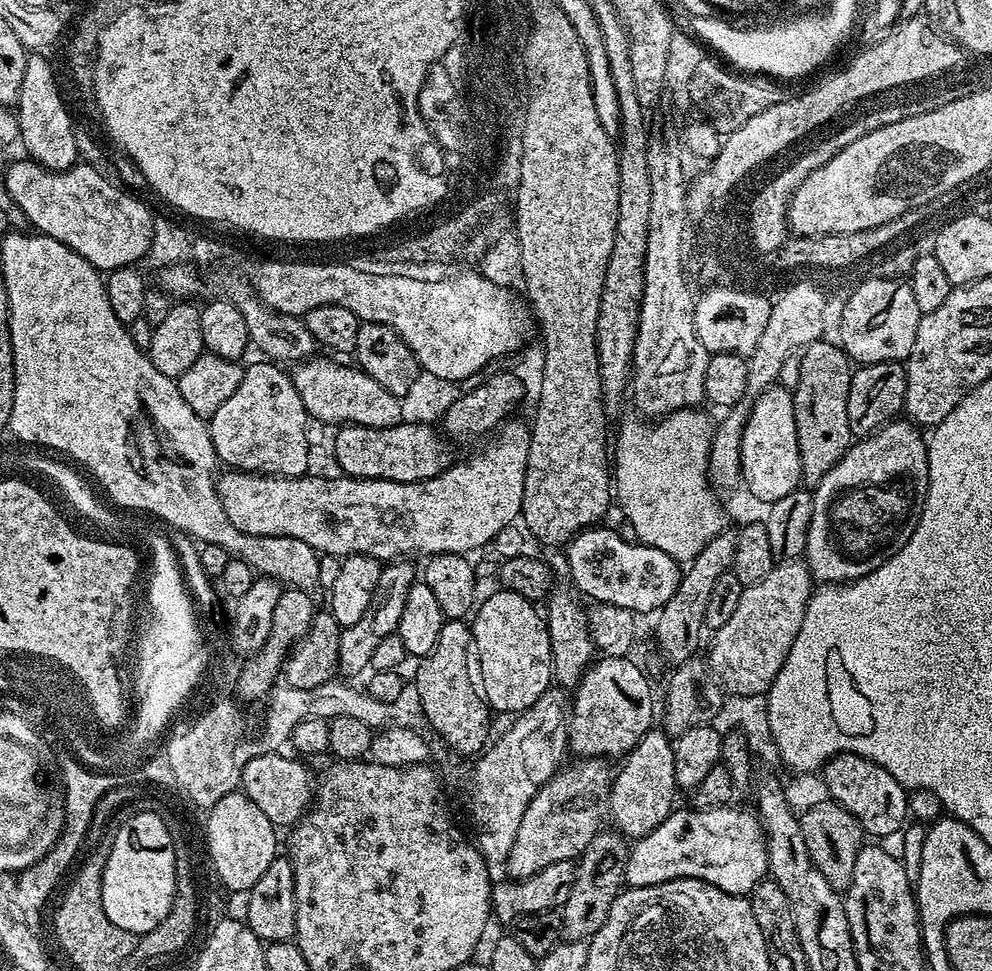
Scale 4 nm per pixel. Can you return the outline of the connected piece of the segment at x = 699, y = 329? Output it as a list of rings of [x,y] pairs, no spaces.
[[[716,284],[696,296],[694,330],[710,353],[736,353],[747,357],[758,346],[766,322],[770,322],[772,300],[767,295],[752,293],[747,287],[735,288],[732,284]]]

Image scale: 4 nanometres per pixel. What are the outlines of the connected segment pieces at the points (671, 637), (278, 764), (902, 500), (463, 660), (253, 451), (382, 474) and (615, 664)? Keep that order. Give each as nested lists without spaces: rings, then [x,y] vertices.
[[[725,530],[718,533],[697,556],[683,569],[683,576],[678,590],[673,597],[664,604],[655,617],[656,640],[662,651],[668,655],[669,665],[675,666],[693,659],[697,655],[696,647],[700,644],[700,635],[706,632],[704,619],[706,618],[706,602],[710,599],[714,582],[722,578],[722,574],[729,571],[734,562],[734,546],[736,532]]]
[[[267,752],[265,756],[256,756],[246,762],[240,775],[240,788],[245,796],[270,818],[270,822],[277,826],[295,826],[308,811],[314,800],[314,776],[308,773],[308,768],[299,759],[291,755],[284,756],[280,752]]]
[[[912,420],[888,421],[871,436],[857,439],[848,453],[811,489],[812,513],[804,543],[802,560],[812,572],[812,579],[825,585],[846,584],[876,572],[906,542],[920,521],[928,493],[928,441]]]
[[[445,619],[438,634],[438,642],[430,654],[419,661],[416,668],[416,696],[428,724],[444,739],[444,744],[460,756],[479,757],[490,744],[493,713],[488,701],[478,691],[474,672],[468,669],[470,649],[473,647],[472,629],[467,619]]]
[[[279,363],[248,364],[244,370],[242,386],[234,390],[233,396],[218,409],[208,424],[208,433],[212,436],[212,445],[217,461],[221,465],[241,472],[258,472],[266,476],[302,476],[308,468],[308,411],[294,390],[291,375]]]
[[[403,422],[389,428],[363,428],[357,424],[341,427],[336,436],[336,464],[343,475],[354,476],[357,480],[389,480],[407,484],[429,480],[454,463],[454,456],[448,449],[449,441],[436,430],[431,424]]]
[[[601,655],[585,669],[570,696],[568,748],[576,758],[623,758],[653,727],[652,684],[629,657]]]

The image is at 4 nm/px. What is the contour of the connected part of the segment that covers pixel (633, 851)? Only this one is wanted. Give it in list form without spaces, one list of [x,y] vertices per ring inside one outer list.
[[[736,807],[671,812],[650,834],[631,845],[624,871],[625,885],[645,888],[671,880],[704,880],[726,894],[751,894],[769,875],[768,840],[759,815]]]

